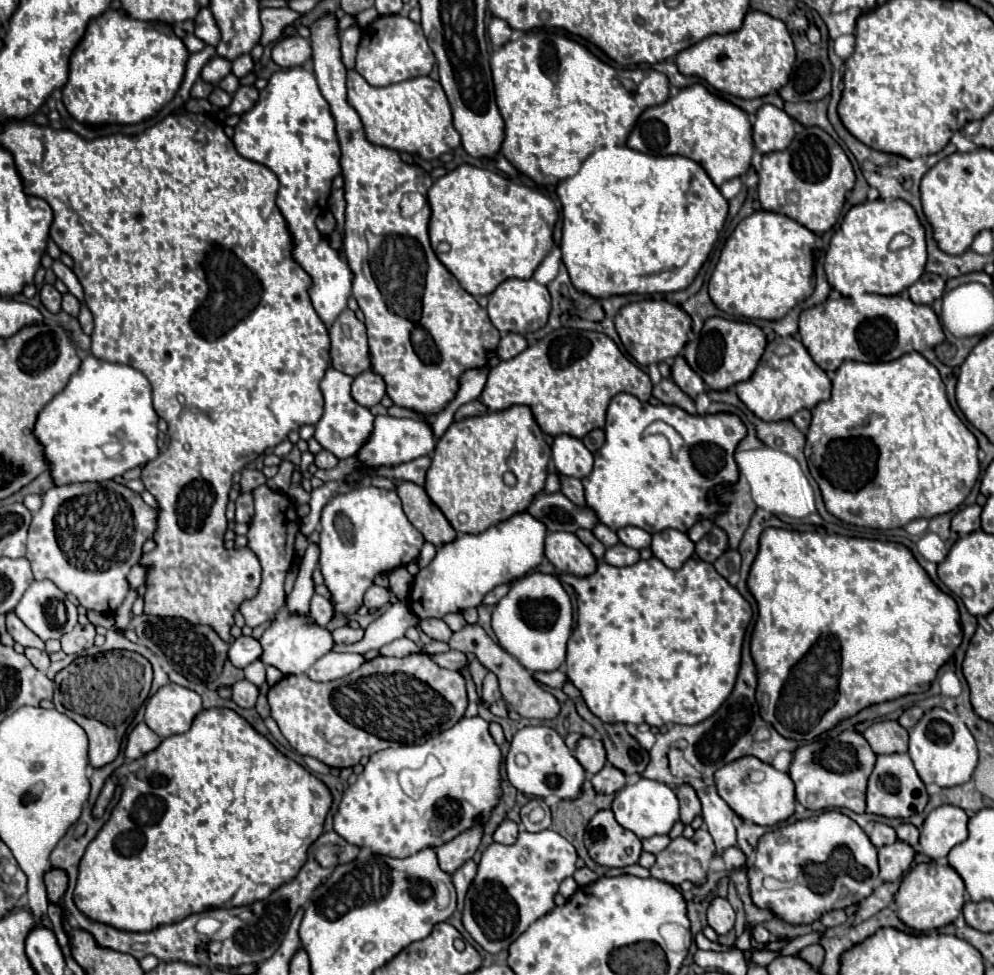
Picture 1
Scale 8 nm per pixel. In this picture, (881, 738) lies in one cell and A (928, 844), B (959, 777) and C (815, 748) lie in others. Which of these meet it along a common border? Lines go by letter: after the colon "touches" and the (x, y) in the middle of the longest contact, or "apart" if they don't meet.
A: apart
B: touches (908, 741)
C: touches (869, 745)

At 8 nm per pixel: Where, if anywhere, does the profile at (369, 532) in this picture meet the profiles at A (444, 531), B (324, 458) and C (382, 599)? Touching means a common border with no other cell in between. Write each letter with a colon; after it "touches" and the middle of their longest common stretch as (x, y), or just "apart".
A: touches (408, 518)
B: apart
C: touches (365, 592)

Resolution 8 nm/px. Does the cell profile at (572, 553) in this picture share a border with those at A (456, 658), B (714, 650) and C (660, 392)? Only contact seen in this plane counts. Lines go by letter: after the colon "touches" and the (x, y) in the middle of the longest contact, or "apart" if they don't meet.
A: apart
B: touches (570, 573)
C: apart

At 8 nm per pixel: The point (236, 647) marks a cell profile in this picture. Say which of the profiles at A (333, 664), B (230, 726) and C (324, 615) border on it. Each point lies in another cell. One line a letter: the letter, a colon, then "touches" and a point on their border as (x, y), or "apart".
A: apart
B: apart
C: apart

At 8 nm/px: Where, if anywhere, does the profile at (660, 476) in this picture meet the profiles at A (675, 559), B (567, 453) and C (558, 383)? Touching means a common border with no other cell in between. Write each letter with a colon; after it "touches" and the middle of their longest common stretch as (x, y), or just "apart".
A: touches (669, 528)
B: touches (592, 467)
C: touches (617, 394)

